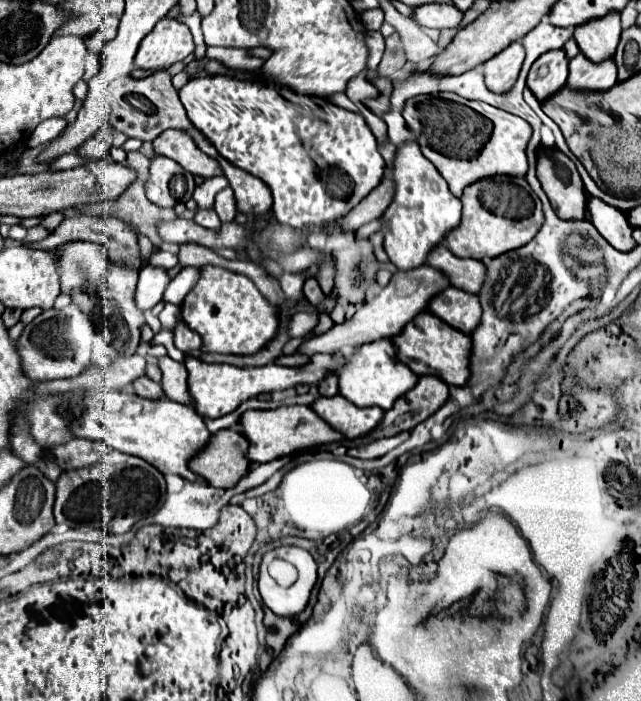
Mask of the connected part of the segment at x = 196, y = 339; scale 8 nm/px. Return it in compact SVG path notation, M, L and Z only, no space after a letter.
M183 321L175 327L175 347L183 353L201 349L201 337L197 333L193 333Z

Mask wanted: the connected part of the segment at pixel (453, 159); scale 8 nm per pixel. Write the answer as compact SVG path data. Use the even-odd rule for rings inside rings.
M443 93L429 97L413 107L413 99L407 101L403 117L413 131L421 153L437 167L437 171L449 183L453 195L461 197L463 189L495 175L527 175L527 143L531 139L531 125L507 111L491 107L483 101L467 101L455 93Z

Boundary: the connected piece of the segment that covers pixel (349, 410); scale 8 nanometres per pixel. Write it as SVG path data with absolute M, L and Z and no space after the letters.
M341 395L319 397L311 407L333 429L343 433L351 441L371 433L381 423L385 413L381 407L357 407Z

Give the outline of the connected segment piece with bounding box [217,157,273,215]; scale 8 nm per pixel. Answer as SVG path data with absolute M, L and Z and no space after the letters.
M219 157L217 161L223 167L223 173L235 193L237 211L245 215L265 215L271 211L273 197L269 197L269 187L261 179L253 177L251 173L245 173L243 169L237 169L223 157Z

